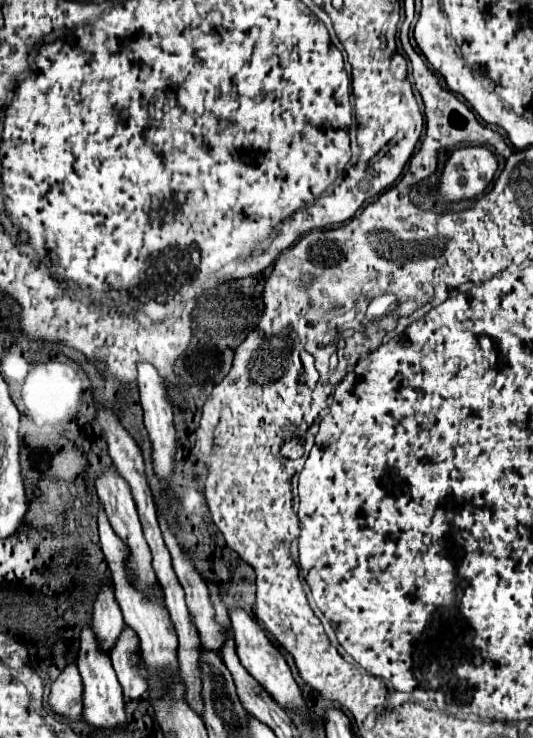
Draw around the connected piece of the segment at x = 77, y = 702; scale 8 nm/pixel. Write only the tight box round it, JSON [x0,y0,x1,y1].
[48,664,82,720]

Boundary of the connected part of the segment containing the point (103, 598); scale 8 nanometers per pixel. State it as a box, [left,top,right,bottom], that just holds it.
[92,586,126,654]

